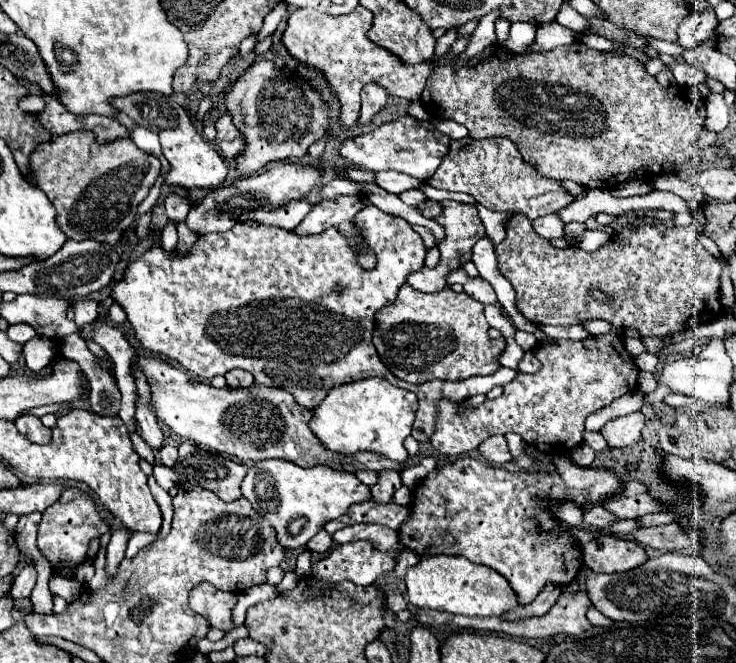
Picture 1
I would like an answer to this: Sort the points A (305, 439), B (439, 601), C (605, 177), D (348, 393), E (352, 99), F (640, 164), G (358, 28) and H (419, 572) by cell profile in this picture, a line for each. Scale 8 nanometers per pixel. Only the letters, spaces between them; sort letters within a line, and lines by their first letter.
A
B H
C F
D
E G

